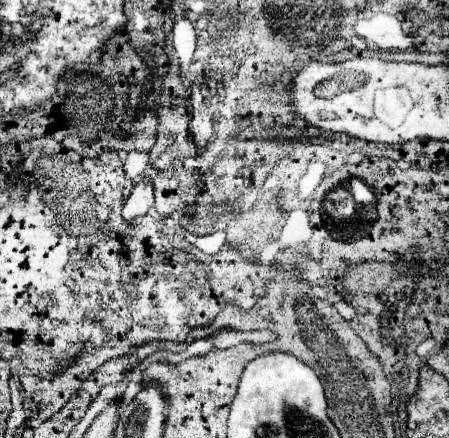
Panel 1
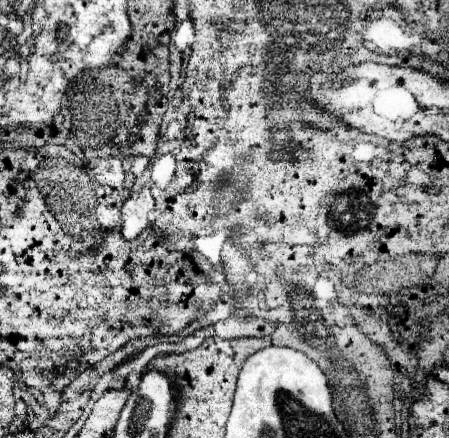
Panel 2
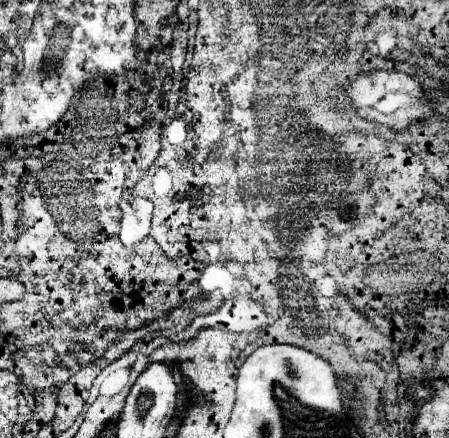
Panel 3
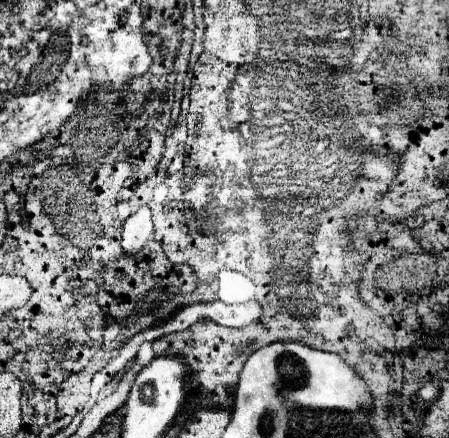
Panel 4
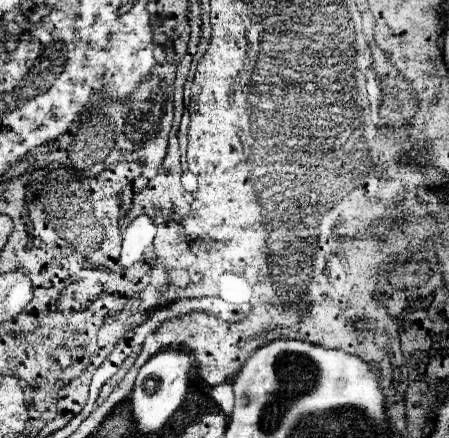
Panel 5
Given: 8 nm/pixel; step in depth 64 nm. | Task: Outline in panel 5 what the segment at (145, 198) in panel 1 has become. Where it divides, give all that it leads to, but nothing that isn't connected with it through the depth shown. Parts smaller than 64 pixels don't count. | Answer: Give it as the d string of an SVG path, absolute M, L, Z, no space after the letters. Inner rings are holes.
M142 214L134 218L132 224L128 224L124 238L122 238L122 256L120 262L124 266L132 266L142 258L146 250L152 248L152 240L156 236L156 226L150 220L150 216Z

